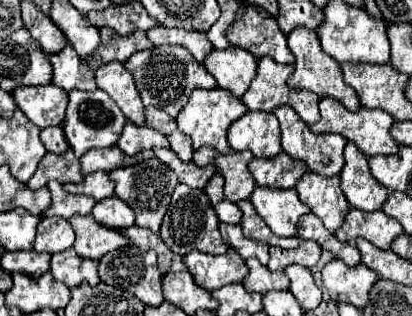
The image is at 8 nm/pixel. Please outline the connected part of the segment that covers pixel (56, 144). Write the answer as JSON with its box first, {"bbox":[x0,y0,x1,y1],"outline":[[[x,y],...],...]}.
{"bbox":[41,126,69,154],"outline":[[[61,126],[41,130],[41,142],[45,144],[47,152],[53,152],[53,154],[63,154],[69,148],[69,144],[65,142],[65,134],[63,134]]]}

